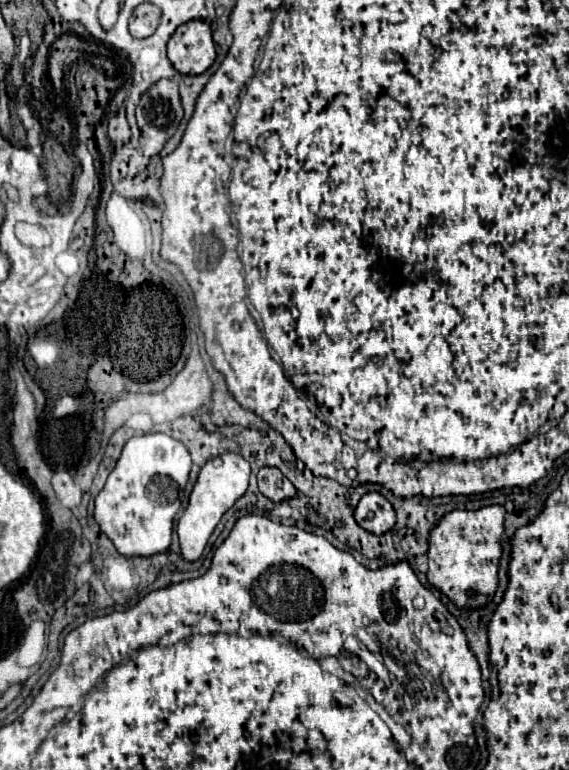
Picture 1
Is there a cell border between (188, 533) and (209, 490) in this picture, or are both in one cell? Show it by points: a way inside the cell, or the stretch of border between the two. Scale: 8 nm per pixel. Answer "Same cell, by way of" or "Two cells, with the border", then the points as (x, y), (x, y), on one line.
Same cell, by way of (200, 512)

